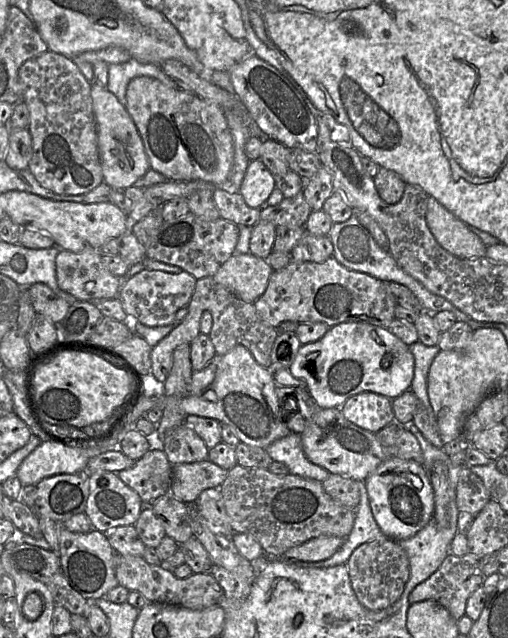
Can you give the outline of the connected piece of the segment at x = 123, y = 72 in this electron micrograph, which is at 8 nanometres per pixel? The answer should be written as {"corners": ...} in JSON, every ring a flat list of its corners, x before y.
{"corners":[[130,58,124,63,108,64,107,89,125,106,127,86,133,78,139,76,155,78,170,88,178,88,176,83,165,75,158,65,141,63]]}

